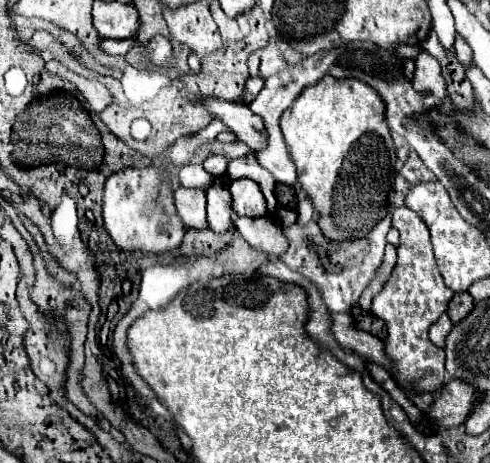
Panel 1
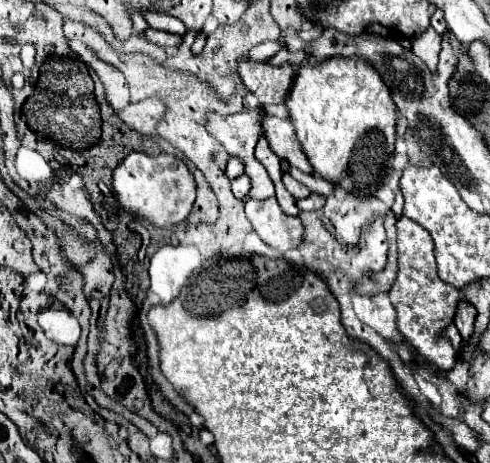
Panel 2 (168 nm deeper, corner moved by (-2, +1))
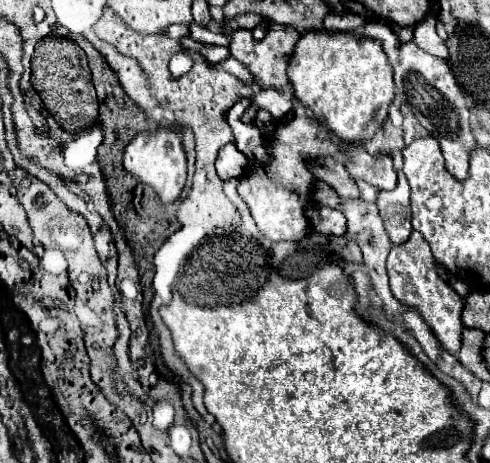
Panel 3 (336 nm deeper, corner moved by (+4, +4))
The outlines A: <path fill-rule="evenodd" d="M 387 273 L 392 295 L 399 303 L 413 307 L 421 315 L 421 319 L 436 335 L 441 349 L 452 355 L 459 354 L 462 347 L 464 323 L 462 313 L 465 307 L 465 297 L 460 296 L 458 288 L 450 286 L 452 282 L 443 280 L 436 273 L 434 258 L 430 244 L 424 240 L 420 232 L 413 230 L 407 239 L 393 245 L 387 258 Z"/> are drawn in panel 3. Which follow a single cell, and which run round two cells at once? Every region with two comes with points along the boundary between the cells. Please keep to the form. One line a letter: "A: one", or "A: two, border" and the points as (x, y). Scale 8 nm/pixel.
A: one

